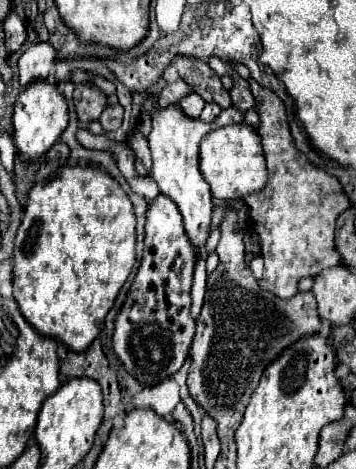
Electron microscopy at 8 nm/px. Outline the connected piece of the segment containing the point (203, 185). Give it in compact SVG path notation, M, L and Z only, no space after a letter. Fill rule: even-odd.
M170 104L152 114L152 130L148 134L152 160L154 160L152 178L156 180L160 192L166 194L168 198L172 198L176 202L176 206L180 208L180 212L184 216L184 226L186 226L188 238L192 240L196 252L200 248L204 248L204 242L208 238L212 206L214 206L210 186L206 182L204 174L200 172L200 142L214 128L242 122L242 118L244 118L244 112L240 112L236 106L222 110L220 116L216 116L216 120L212 120L212 122L204 122L202 118L186 116L182 112L182 108L176 104Z

